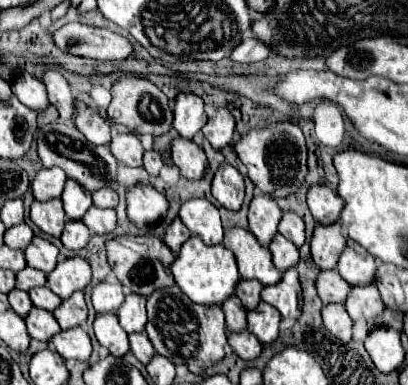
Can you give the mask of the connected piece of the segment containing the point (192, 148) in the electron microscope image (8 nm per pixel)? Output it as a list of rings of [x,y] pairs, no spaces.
[[[173,140],[171,158],[175,166],[181,170],[181,176],[187,180],[199,180],[207,168],[207,156],[193,140]]]

